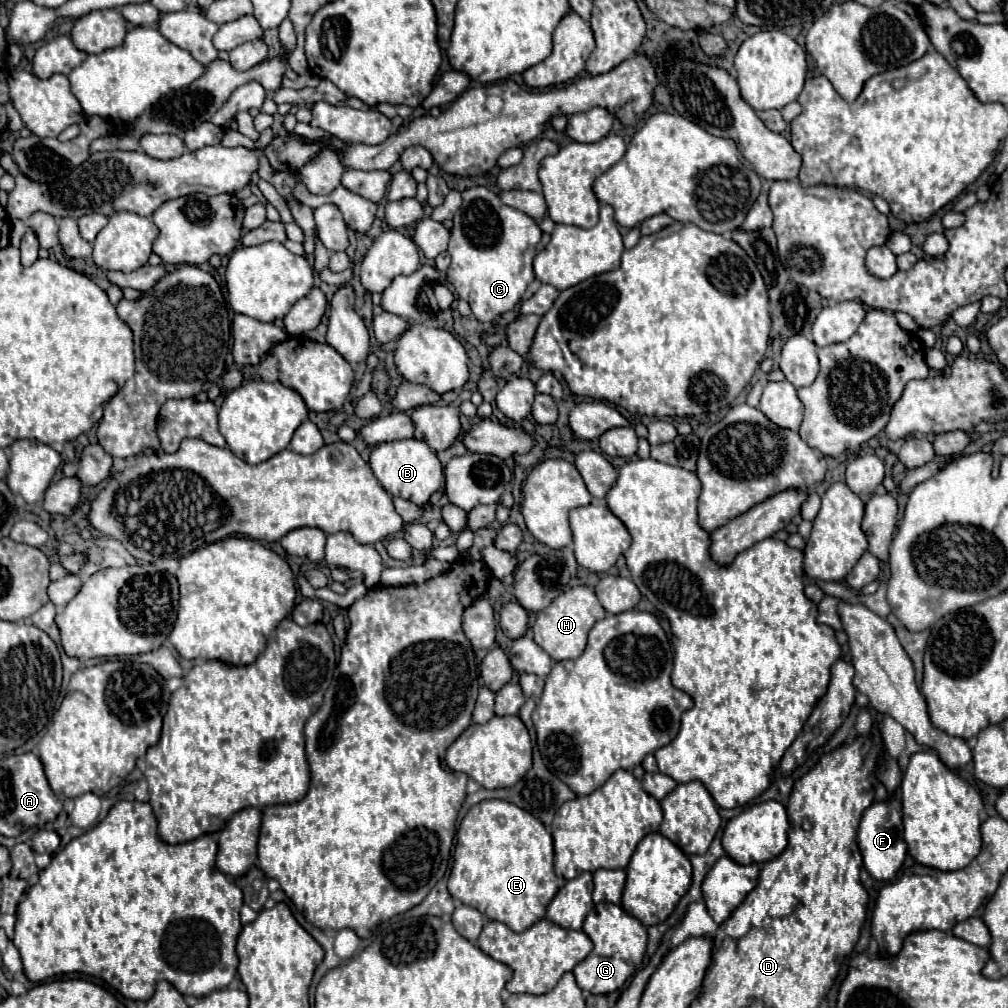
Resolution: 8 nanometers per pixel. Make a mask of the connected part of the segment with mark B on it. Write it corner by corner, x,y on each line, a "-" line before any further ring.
403,439
403,441
389,441
375,445
369,459
371,471
377,477
379,485
393,497
409,499
417,505
429,501
429,497
443,487
443,465
439,463
435,451
431,451
423,441
417,439

